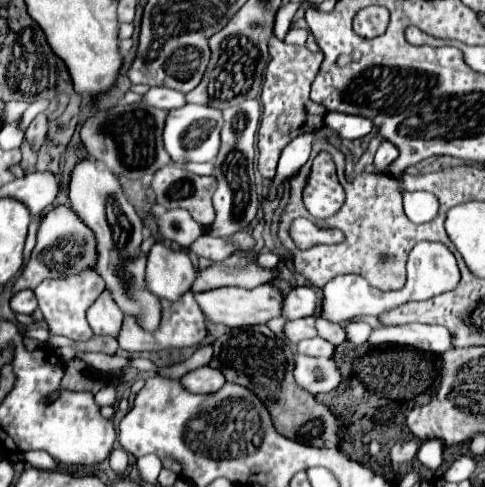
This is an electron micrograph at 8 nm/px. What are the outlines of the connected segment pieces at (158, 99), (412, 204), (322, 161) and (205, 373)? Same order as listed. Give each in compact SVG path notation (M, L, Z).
M151 87L145 93L145 103L159 109L175 109L185 105L185 95L181 91L173 91L169 87Z
M427 191L403 192L403 205L405 215L413 223L427 223L431 221L439 211L439 201L433 193Z
M319 153L315 157L309 181L303 191L303 201L309 213L317 219L327 219L341 209L345 193L341 183L337 181L335 163L327 153Z
M199 367L199 369L189 371L181 379L181 383L191 393L215 393L217 389L221 389L225 385L225 377L219 369Z

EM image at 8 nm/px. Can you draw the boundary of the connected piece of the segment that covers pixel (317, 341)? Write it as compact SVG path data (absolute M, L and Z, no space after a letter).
M313 337L313 339L301 341L297 345L297 351L305 355L313 355L313 357L333 357L335 345L329 345L329 341L325 341L323 337Z

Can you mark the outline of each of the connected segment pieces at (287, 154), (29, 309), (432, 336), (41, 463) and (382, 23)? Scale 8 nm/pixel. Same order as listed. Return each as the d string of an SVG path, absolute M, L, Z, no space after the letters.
M301 135L301 137L293 139L293 141L281 151L281 159L279 159L277 165L277 175L275 175L268 196L270 201L275 199L275 190L281 181L293 177L293 175L305 165L305 161L308 161L313 141L315 141L315 135Z
M25 289L25 291L19 291L11 297L11 309L15 313L27 313L31 315L35 309L37 309L37 299L35 299L35 293L31 289Z
M397 325L397 327L379 327L373 329L369 343L399 343L411 345L421 351L443 353L453 347L453 335L445 327L431 327L431 325Z
M25 451L21 455L31 467L39 467L39 469L55 469L57 467L53 457L49 453L45 453L45 451Z
M365 7L354 18L353 29L361 37L371 39L385 33L387 23L389 23L389 11L385 7Z

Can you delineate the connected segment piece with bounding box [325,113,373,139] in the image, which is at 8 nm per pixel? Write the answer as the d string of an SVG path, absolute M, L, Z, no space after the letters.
M327 113L325 121L345 121L345 131L335 129L343 139L359 139L359 137L365 137L367 133L371 133L371 129L373 129L371 119L345 115L345 113Z

